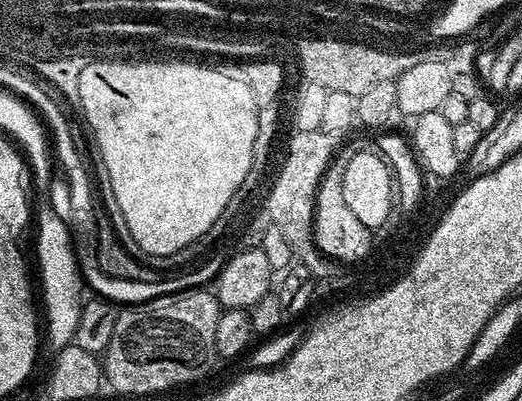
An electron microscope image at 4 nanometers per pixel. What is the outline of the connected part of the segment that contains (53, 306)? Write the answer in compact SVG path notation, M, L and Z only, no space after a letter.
M47 205L47 206L41 206L40 209L38 211L36 211L35 226L36 226L36 222L37 222L37 232L36 232L36 234L33 234L33 240L37 244L41 244L41 245L45 246L45 254L41 257L41 262L43 265L37 271L39 278L41 278L41 290L40 290L40 286L39 286L39 292L40 292L40 295L41 295L41 292L43 294L43 304L45 306L45 314L44 314L44 310L43 310L43 324L44 324L44 327L45 327L45 324L47 326L47 338L49 340L50 346L52 347L51 350L56 352L58 350L62 350L65 346L70 345L76 339L79 316L81 315L81 308L83 305L83 297L81 298L81 286L82 286L82 290L83 290L83 279L80 274L80 267L77 264L76 254L74 254L74 252L73 252L72 238L70 236L68 223L66 222L66 219L63 216L60 217L53 209L54 209L54 207L52 205Z

